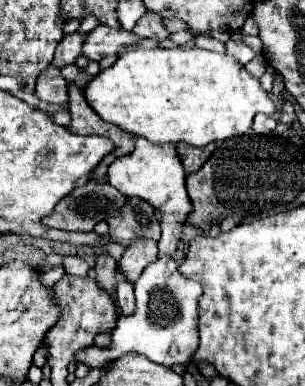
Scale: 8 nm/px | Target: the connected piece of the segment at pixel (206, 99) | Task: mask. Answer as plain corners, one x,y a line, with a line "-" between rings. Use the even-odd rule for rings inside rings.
197,47
121,53
115,65
85,85
85,99
101,119
155,145
183,141
191,147
205,147
219,139
247,135
257,113
275,113
269,93
231,55

